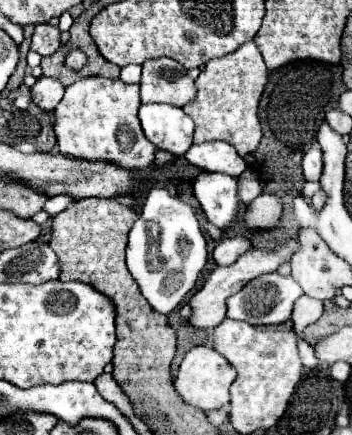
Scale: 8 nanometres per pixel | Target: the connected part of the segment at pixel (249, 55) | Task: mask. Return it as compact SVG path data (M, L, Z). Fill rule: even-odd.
M254 40L242 44L238 50L214 58L196 78L196 98L184 106L184 112L196 122L194 144L224 140L230 142L240 156L254 152L262 138L262 126L258 120L258 104L268 84L268 70Z

